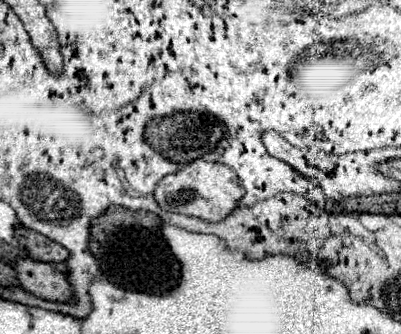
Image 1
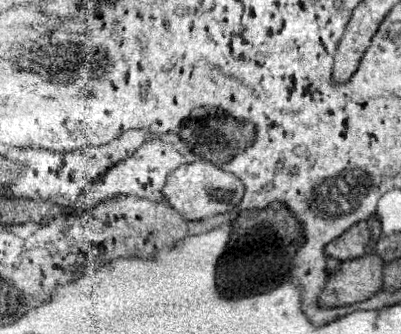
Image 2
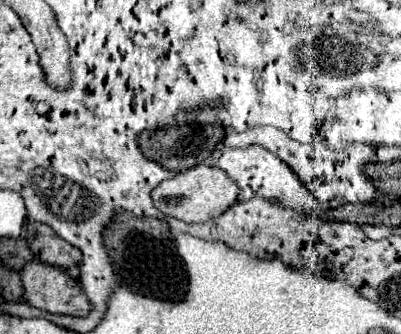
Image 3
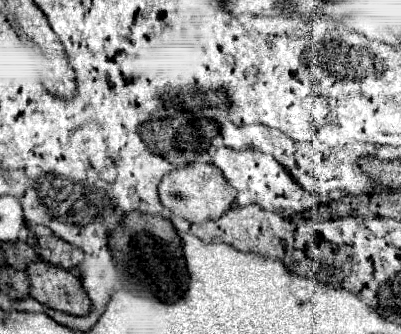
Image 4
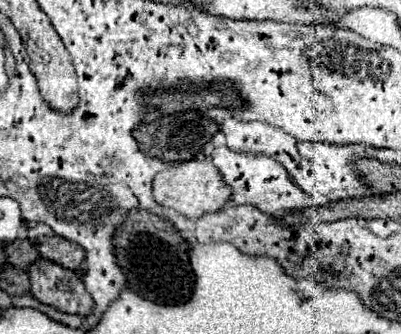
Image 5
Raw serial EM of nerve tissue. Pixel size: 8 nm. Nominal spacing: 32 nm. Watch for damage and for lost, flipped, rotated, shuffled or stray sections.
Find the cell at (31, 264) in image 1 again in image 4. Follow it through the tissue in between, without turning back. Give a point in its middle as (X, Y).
(50, 285)

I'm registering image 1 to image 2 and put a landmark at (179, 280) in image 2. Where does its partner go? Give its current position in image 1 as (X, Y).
(229, 276)

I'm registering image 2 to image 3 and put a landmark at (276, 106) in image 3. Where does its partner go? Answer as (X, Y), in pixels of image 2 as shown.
(128, 109)

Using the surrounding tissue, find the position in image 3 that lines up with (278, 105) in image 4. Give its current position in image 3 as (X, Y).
(281, 104)

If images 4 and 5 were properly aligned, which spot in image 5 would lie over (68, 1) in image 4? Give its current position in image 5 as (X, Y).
(71, 3)

